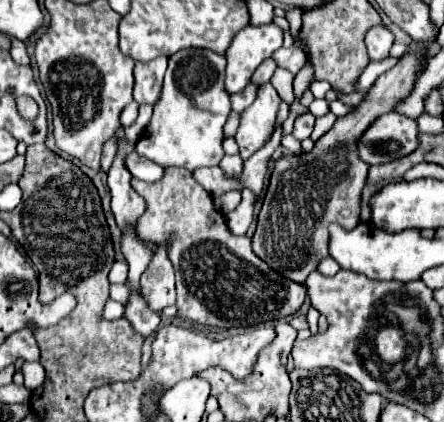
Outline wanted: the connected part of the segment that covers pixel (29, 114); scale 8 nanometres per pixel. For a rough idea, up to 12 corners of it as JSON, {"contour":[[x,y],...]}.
{"contour":[[18,98],[22,118],[33,120],[38,106],[30,98]]}

